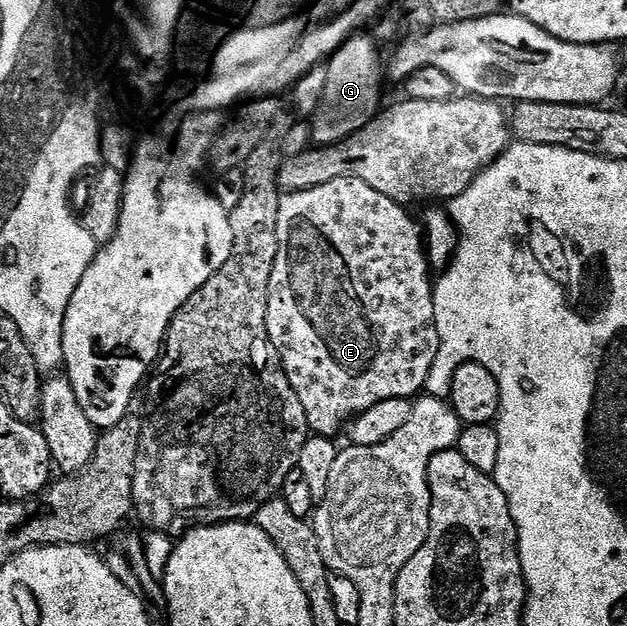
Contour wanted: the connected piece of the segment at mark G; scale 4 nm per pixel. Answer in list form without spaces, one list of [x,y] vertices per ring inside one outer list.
[[[349,35],[331,56],[327,58],[324,71],[324,87],[320,95],[320,104],[310,117],[310,137],[316,145],[337,145],[342,139],[354,135],[366,123],[370,123],[381,108],[380,73],[382,77],[382,61],[376,58],[376,45],[368,37]]]

